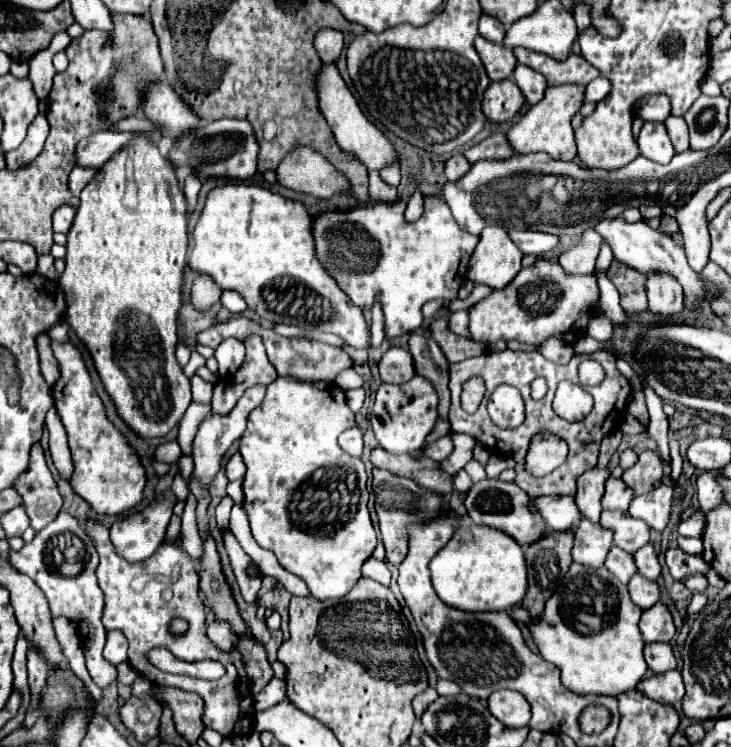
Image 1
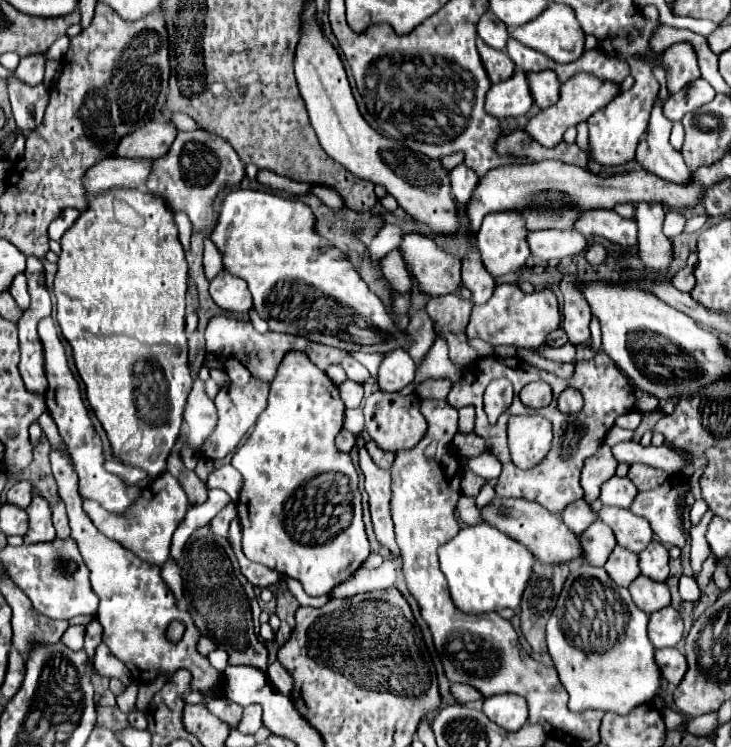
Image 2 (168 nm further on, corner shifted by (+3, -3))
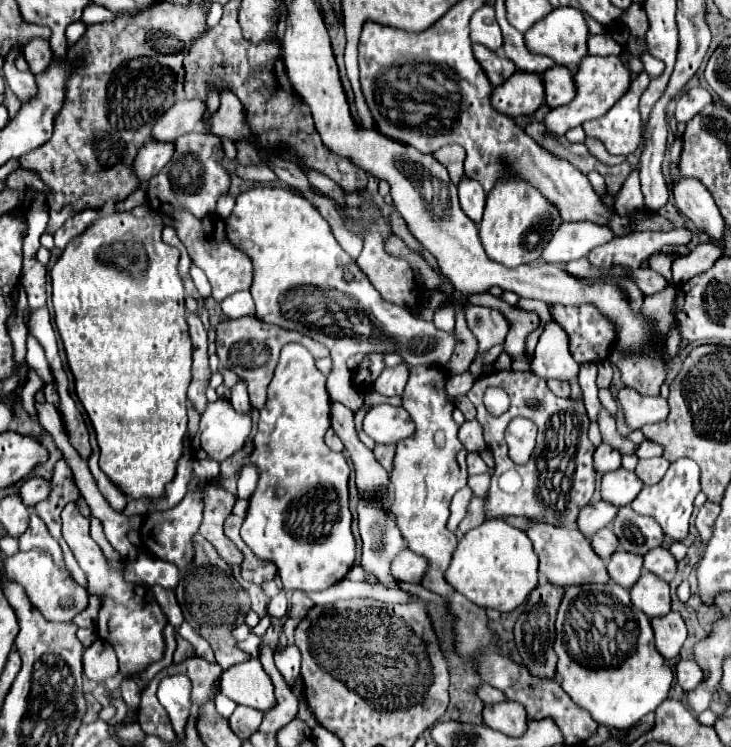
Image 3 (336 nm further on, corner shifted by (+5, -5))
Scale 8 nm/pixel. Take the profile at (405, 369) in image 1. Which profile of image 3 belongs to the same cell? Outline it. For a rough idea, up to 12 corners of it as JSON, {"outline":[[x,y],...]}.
{"outline":[[407,365],[385,369],[375,381],[375,391],[401,395],[409,369]]}

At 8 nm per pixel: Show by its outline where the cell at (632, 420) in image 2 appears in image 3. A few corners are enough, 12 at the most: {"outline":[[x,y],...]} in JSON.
{"outline":[[599,389],[599,401],[611,415],[617,411],[613,395]]}

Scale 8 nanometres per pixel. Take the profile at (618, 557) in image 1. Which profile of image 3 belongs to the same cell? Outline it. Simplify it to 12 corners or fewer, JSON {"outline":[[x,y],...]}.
{"outline":[[617,549],[607,565],[613,583],[629,589],[643,557]]}

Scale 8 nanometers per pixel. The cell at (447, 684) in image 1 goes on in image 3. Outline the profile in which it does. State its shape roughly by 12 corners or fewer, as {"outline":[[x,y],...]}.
{"outline":[[491,685],[479,687],[479,697],[489,703],[501,703],[507,697]]}

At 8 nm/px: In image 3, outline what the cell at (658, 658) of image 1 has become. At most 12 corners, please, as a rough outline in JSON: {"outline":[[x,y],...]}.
{"outline":[[693,659],[679,661],[677,681],[685,691],[695,689],[705,673]]}

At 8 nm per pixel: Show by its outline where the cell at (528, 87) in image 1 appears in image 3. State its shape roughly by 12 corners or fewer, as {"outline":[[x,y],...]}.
{"outline":[[555,65],[543,73],[545,103],[569,103],[577,89],[573,71]]}

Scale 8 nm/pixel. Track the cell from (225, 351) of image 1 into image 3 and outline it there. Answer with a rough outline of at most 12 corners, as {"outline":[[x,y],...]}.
{"outline":[[245,383],[231,389],[231,405],[239,413],[249,413]]}

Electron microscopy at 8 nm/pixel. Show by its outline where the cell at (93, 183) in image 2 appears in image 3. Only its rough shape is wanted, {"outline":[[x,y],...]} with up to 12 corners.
{"outline":[[147,141],[135,159],[137,177],[151,179],[171,159],[175,143]]}

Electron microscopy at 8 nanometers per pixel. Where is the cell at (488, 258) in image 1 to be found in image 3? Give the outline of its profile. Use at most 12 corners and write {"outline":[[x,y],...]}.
{"outline":[[501,159],[479,237],[507,267],[533,263],[563,223]]}

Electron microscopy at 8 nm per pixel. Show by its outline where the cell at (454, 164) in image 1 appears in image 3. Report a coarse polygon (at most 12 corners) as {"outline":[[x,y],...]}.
{"outline":[[463,177],[461,209],[479,223],[485,209],[483,187]]}

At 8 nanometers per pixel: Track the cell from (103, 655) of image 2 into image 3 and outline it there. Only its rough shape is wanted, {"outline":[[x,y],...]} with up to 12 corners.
{"outline":[[97,639],[83,653],[87,679],[113,677],[117,657],[111,645]]}

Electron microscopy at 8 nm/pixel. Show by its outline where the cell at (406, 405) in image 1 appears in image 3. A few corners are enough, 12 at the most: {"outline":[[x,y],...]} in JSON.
{"outline":[[403,407],[367,411],[363,431],[377,443],[411,437],[415,425]]}

